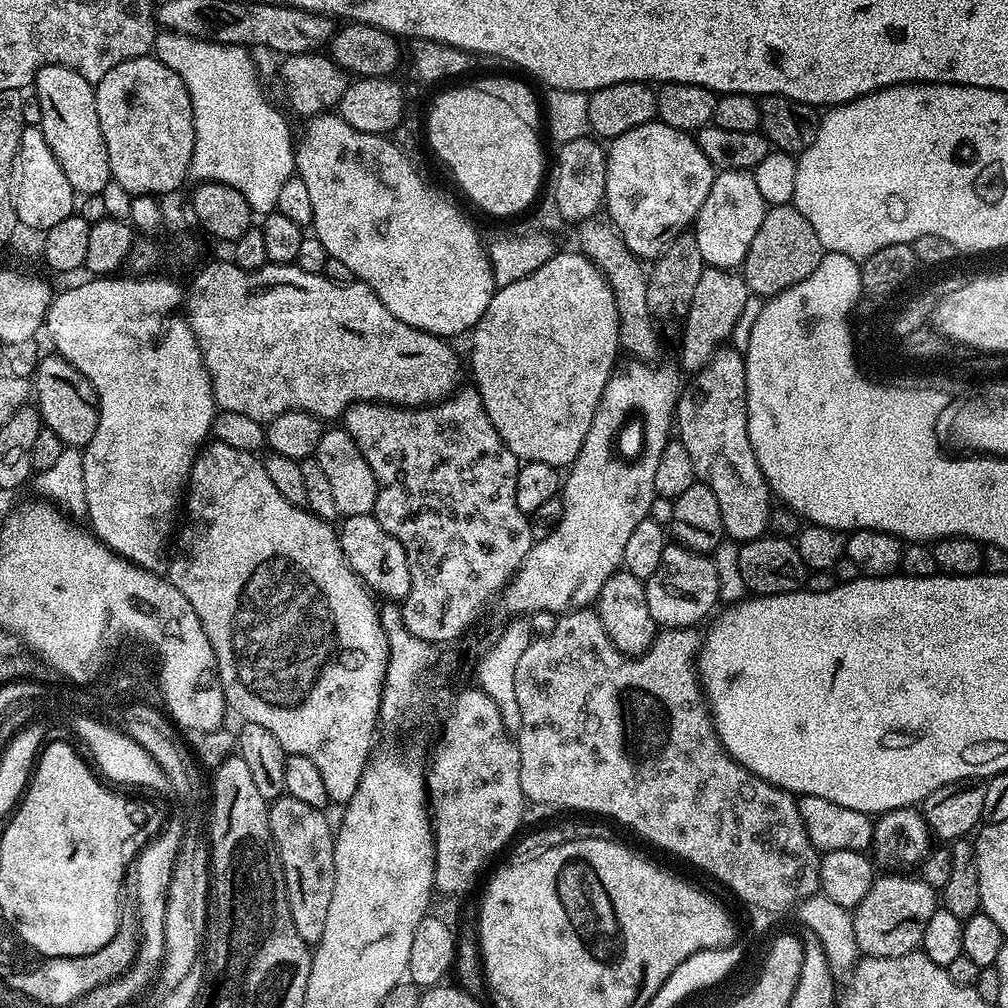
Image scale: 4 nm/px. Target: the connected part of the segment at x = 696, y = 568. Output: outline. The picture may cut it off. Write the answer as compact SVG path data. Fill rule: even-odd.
M675 542L668 543L662 550L658 570L654 570L654 574L644 581L644 589L646 606L650 606L650 618L654 618L661 629L691 628L699 625L699 620L707 621L713 615L712 607L717 606L720 599L713 557Z

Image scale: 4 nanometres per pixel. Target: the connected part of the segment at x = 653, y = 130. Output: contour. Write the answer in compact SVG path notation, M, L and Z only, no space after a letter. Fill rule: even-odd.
M658 118L616 137L607 145L606 155L604 202L607 217L636 257L644 262L654 262L687 229L684 227L695 221L698 210L702 210L702 202L706 202L706 194L710 194L717 169L713 168L710 158L702 154L693 133L678 130Z

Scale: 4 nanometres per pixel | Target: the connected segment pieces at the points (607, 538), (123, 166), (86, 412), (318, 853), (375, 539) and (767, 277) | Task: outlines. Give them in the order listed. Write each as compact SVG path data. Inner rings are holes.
M629 363L625 368L617 367L606 382L606 390L602 392L600 405L594 414L594 422L590 422L590 430L586 430L586 442L582 442L582 450L578 450L576 460L563 477L562 522L558 522L554 534L533 543L530 554L526 554L522 566L502 593L505 610L512 612L508 614L528 614L524 612L563 614L574 612L577 608L595 605L602 586L606 586L606 578L621 571L626 554L626 541L630 539L634 526L648 519L652 500L657 496L654 472L658 467L659 456L673 435L676 409L682 399L681 373L675 367L658 368L659 366L653 366L651 363ZM635 412L644 419L644 453L637 460L619 460L612 453L612 439L619 434L620 427L627 422L628 416L634 415Z
M155 55L130 58L126 62L118 62L100 80L95 81L96 105L98 106L98 122L102 126L102 138L106 142L106 154L110 162L112 180L129 197L155 196L164 198L167 192L176 192L187 181L194 154L194 114L190 94L162 61Z
M45 355L36 367L34 404L40 413L43 427L54 430L54 434L58 434L61 442L69 448L84 449L90 438L94 438L94 430L98 430L100 403L94 386L86 374L82 374L61 356Z
M287 794L268 805L270 830L276 847L280 849L290 918L294 918L294 930L298 930L298 938L305 940L309 946L319 944L326 930L326 914L330 910L330 898L334 898L336 881L334 828L328 825L324 814L321 809L306 806L306 802Z
M375 515L345 516L338 528L342 554L351 568L359 574L361 580L377 597L385 596L385 601L402 602L406 594L410 594L410 562L406 558L406 550L402 550L402 542L386 530L375 518Z
M795 204L769 207L762 218L762 226L758 226L758 234L754 234L754 242L750 242L750 250L742 265L742 275L749 293L771 298L802 282L802 278L815 276L824 253L822 242L818 242L818 234L814 234L814 226L806 222Z

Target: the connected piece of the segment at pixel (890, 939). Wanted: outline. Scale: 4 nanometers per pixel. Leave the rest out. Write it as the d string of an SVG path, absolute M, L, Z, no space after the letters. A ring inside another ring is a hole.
M912 874L884 875L888 876L877 875L873 879L866 898L862 898L862 902L852 912L854 938L858 938L861 953L869 956L881 956L882 958L905 956L920 948L922 934L926 934L926 925L929 924L930 917L936 913L938 907L938 892L937 889L931 888L926 881Z

